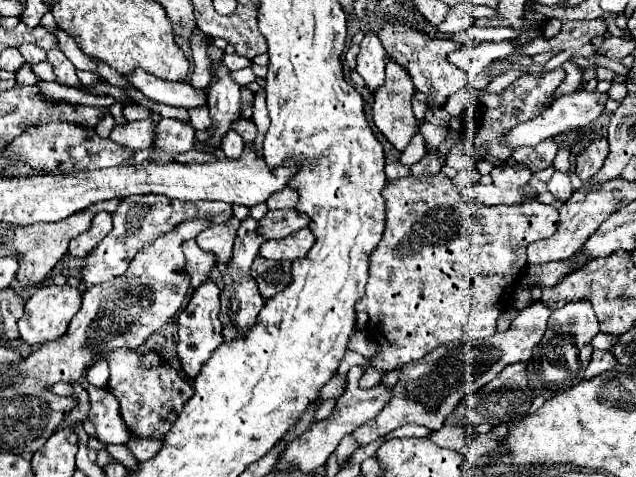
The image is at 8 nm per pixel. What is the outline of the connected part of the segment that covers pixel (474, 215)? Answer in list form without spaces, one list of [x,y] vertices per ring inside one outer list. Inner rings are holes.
[[[442,173],[428,177],[408,175],[406,179],[390,181],[384,189],[386,229],[376,251],[370,255],[366,295],[356,303],[356,311],[366,311],[370,317],[366,331],[376,343],[376,355],[368,361],[380,373],[416,361],[444,343],[462,337],[494,335],[502,305],[512,299],[520,271],[526,267],[526,247],[532,241],[554,235],[558,229],[558,209],[552,205],[522,201],[516,205],[480,207],[466,205],[460,193],[452,179]]]

